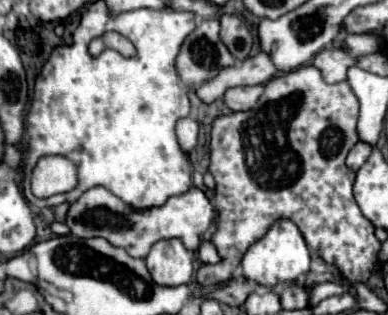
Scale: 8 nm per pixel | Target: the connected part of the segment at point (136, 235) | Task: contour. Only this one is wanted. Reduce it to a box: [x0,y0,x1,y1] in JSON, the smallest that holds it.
[67,186,217,258]

